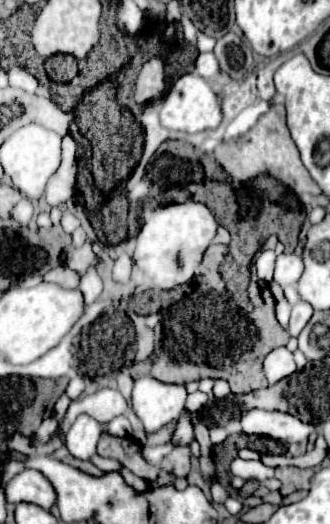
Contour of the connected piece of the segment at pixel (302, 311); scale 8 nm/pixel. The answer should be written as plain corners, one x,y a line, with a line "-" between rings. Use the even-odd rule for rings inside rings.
304,301
296,303
292,307
292,315
290,315
290,335
298,337
298,333
304,329
304,325
310,321
312,317
312,307

